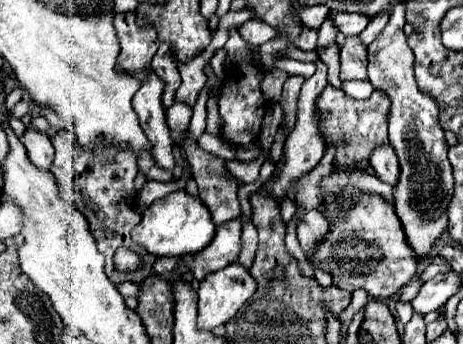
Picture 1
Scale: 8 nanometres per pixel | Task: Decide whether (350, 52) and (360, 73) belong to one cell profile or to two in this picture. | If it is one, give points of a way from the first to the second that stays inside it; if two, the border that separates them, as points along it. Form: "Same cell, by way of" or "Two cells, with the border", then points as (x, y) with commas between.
Same cell, by way of (349, 64)

